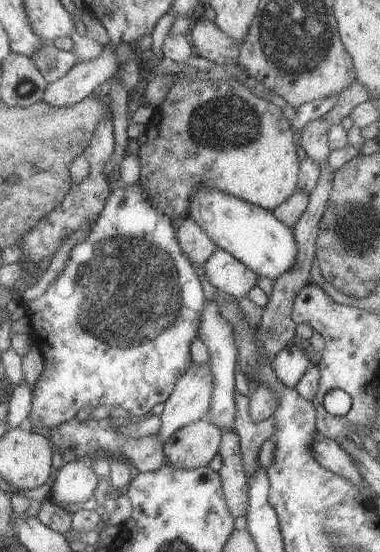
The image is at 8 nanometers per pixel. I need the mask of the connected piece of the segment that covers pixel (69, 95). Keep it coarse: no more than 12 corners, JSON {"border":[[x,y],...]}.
{"border":[[108,43],[47,85],[57,108],[84,101],[115,77],[119,59]]}

